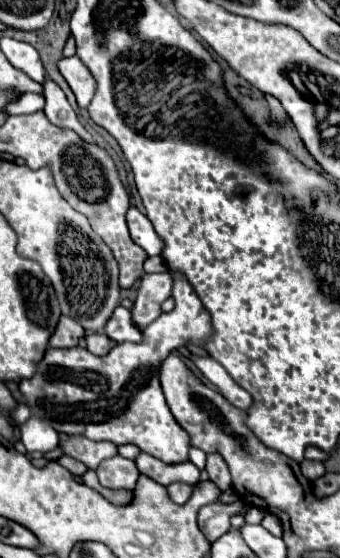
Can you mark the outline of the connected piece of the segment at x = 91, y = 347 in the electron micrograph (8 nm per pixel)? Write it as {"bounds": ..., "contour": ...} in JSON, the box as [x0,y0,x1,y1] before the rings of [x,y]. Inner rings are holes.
{"bounds":[87,334,111,356],"contour":[[[89,334],[87,336],[87,350],[97,356],[103,356],[111,350],[111,340],[105,334]]]}

